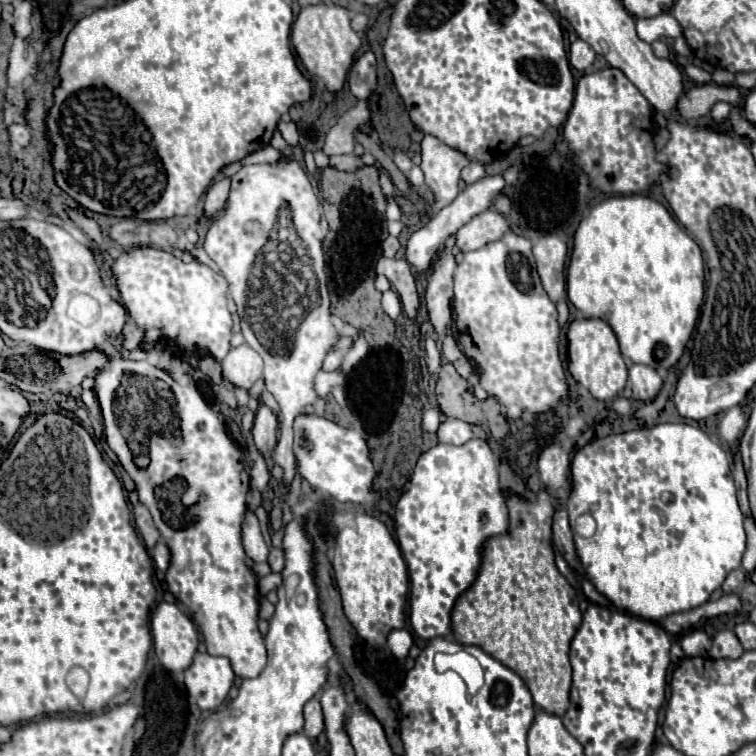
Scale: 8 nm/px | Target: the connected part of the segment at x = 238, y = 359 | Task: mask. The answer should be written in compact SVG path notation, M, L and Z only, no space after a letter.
M247 344L231 348L221 362L223 378L235 388L251 388L257 378L263 374L261 356Z

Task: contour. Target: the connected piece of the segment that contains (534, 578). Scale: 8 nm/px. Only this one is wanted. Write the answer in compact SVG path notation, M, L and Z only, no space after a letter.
M545 490L537 494L537 502L527 502L521 496L509 492L503 492L503 496L509 510L509 530L501 536L491 536L485 540L477 578L453 606L451 632L457 642L479 646L503 666L517 672L529 688L537 708L563 716L569 708L571 688L569 644L581 626L581 610L575 602L575 590L555 566L555 554L551 548L551 518L555 506L551 504Z

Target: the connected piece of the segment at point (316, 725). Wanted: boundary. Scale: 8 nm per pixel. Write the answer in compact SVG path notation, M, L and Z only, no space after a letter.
M311 698L307 704L305 704L305 710L303 710L303 716L305 716L305 736L309 738L317 738L323 728L325 728L325 720L323 720L323 710L321 710L321 704L317 698Z

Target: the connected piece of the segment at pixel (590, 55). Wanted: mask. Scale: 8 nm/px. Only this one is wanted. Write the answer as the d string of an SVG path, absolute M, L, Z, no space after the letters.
M577 38L571 44L571 48L569 48L569 60L571 60L571 66L575 70L585 72L593 64L593 60L595 60L595 50L587 42L583 42L581 38Z

